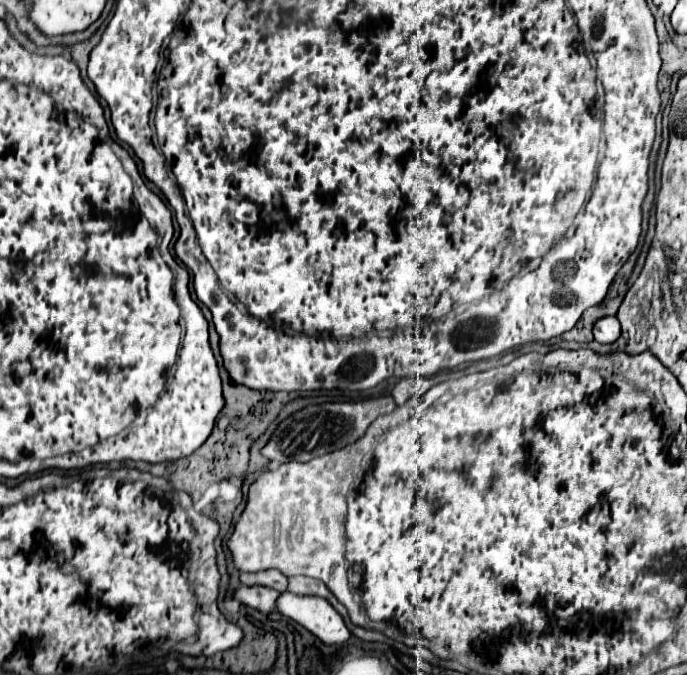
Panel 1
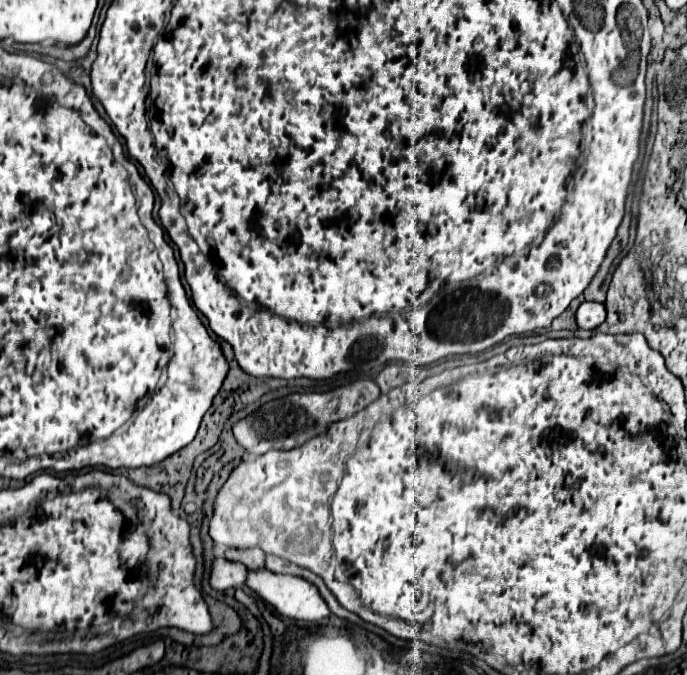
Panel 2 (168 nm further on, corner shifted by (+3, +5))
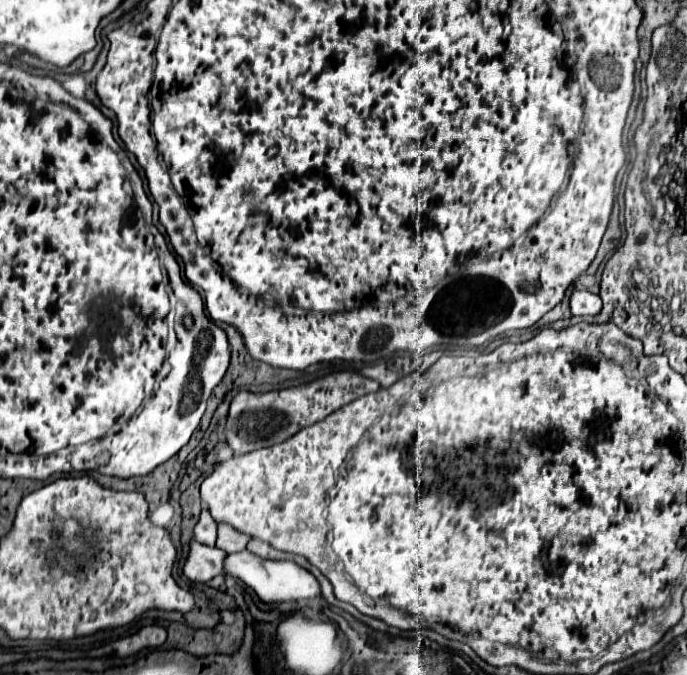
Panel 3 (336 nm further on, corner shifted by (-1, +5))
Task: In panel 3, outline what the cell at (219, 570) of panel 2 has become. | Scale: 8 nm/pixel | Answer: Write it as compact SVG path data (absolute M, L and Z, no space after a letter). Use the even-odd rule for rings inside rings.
M192 541L190 555L184 563L184 575L194 583L208 583L218 575L226 575L224 557L226 553L222 549Z

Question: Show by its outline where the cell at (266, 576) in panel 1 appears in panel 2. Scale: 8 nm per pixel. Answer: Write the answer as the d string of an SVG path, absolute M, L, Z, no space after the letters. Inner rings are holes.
M226 549L224 557L230 561L240 561L246 567L264 567L264 551L262 549Z

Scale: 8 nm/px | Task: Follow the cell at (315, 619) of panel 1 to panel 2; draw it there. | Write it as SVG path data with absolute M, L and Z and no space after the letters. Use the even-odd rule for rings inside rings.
M248 569L246 585L250 589L254 589L264 601L268 601L284 617L302 619L302 621L320 621L320 619L326 619L330 615L330 609L326 607L326 601L320 597L318 589L302 577L272 573L268 569Z

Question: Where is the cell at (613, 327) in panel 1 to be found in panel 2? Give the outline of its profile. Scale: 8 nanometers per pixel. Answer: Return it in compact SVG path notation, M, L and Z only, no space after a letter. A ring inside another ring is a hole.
M584 301L576 311L576 323L580 329L594 329L598 327L606 317L606 309L602 303L596 301Z

